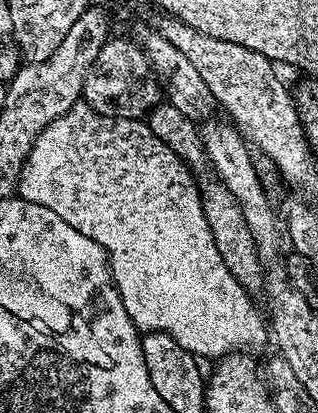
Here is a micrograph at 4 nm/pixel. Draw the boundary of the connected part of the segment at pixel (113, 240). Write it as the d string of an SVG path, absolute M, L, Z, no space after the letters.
M85 101L76 102L73 108L69 108L69 112L65 112L65 116L53 120L53 124L49 124L43 129L41 136L37 136L27 157L27 163L23 165L17 194L26 202L49 208L49 212L57 212L57 216L61 216L61 220L65 220L65 224L73 224L73 228L77 228L77 232L81 232L81 236L89 236L89 240L93 240L107 251L111 278L115 282L115 287L119 289L119 295L125 304L125 312L129 312L133 324L139 331L173 336L173 340L177 340L177 344L181 344L181 348L185 348L190 354L194 354L200 359L211 358L210 360L218 360L225 354L251 352L254 351L254 346L268 341L269 330L265 325L264 315L261 310L261 315L259 315L258 308L251 303L252 295L241 284L237 284L237 280L231 275L229 268L225 268L225 260L221 260L221 252L217 252L213 232L209 232L209 220L205 220L203 197L199 194L199 182L192 174L190 166L186 166L179 159L177 152L173 152L173 148L169 148L169 144L161 144L161 140L157 140L157 136L153 136L146 121L139 118L110 118L89 108L89 104Z

